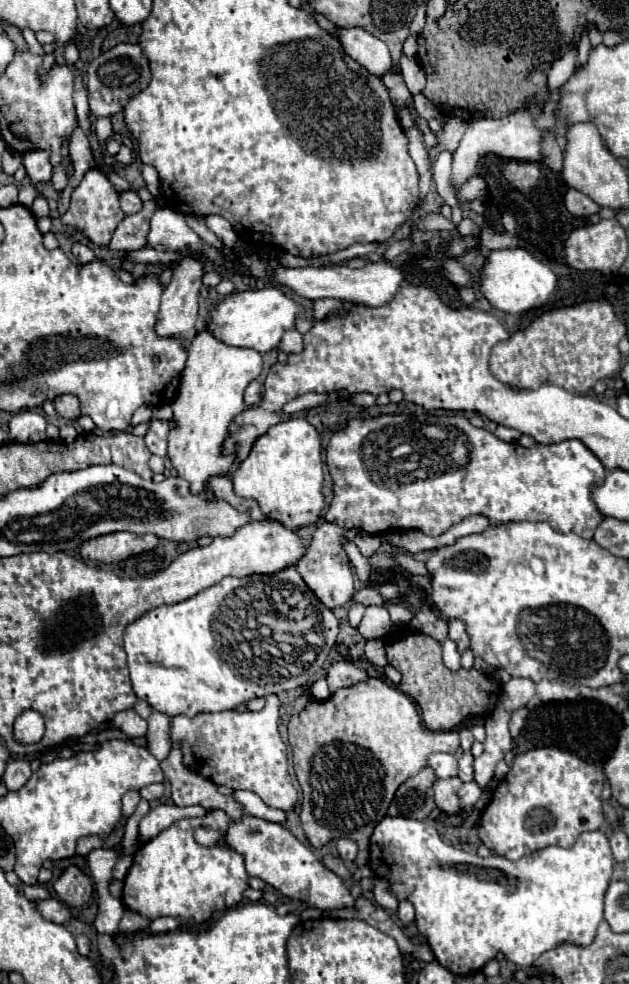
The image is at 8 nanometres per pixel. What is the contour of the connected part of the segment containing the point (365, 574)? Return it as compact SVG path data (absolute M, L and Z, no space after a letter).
M345 544L345 552L347 552L347 556L349 556L349 560L351 560L351 564L355 566L355 570L357 570L357 576L359 576L359 580L365 580L365 582L369 582L369 560L365 558L365 556L361 556L361 552L359 552L359 548L355 546L355 544Z

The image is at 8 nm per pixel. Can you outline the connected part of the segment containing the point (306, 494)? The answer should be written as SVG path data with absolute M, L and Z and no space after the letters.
M305 418L281 420L277 426L271 426L267 434L257 438L251 454L233 472L233 488L237 494L245 498L255 498L269 520L275 520L289 530L297 530L319 522L321 512L327 506L325 476L323 476L323 446L319 432Z

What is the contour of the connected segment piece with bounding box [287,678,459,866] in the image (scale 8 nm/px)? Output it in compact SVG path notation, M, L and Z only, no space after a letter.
M369 678L369 682L361 682L357 686L351 686L351 688L341 688L337 690L331 698L319 702L319 700L313 700L309 702L303 712L299 712L297 716L293 716L287 724L287 730L289 730L289 744L291 744L291 750L293 750L293 764L295 764L295 774L297 774L297 780L299 780L299 786L303 790L303 800L301 800L301 812L299 812L299 820L301 820L301 826L305 830L305 836L309 838L311 846L315 848L321 848L325 846L327 842L331 840L339 840L339 838L349 838L353 842L359 844L359 856L357 856L357 864L363 866L367 862L367 856L369 856L369 838L373 834L373 828L385 818L387 814L387 808L397 792L397 788L409 780L411 776L415 776L419 770L423 770L427 766L427 758L429 754L433 752L447 752L447 754L455 754L459 750L459 736L457 732L433 732L429 728L425 728L425 724L421 722L421 714L419 714L419 708L415 706L415 702L411 702L411 698L407 694L403 694L401 690L385 684L383 680L379 678Z

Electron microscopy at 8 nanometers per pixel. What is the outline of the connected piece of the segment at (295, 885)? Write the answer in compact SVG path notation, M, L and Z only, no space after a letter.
M243 816L239 820L231 820L225 832L201 826L195 830L195 840L205 848L227 846L229 850L241 854L249 876L261 878L263 882L271 884L275 890L279 890L291 900L301 900L307 906L317 908L321 912L355 906L355 898L351 896L345 882L329 868L325 868L323 862L303 842L299 842L283 824L269 822L257 816Z

